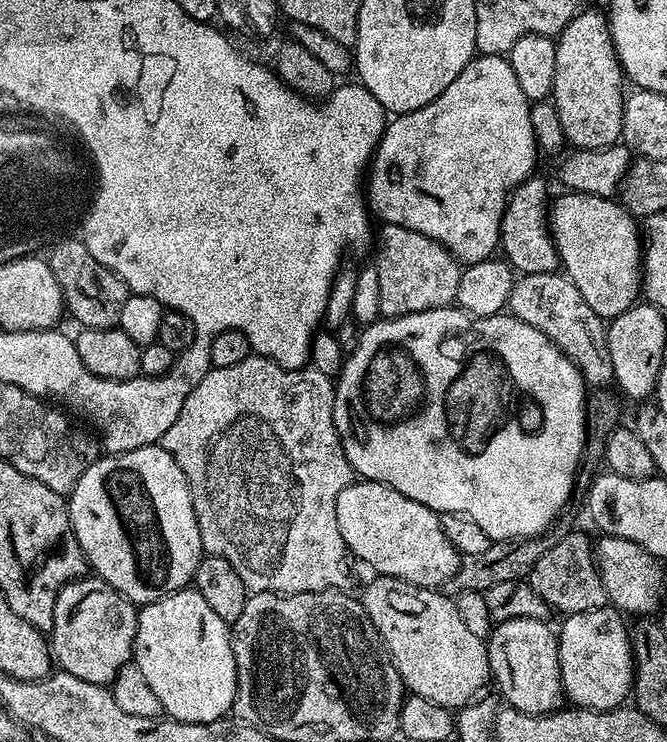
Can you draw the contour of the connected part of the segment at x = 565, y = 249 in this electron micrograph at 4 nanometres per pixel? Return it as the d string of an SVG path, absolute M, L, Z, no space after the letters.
M565 191L564 196L555 197L554 203L550 208L550 231L552 233L552 241L556 243L556 251L558 253L559 263L562 265L562 271L574 282L574 286L578 286L578 291L582 293L582 298L586 298L586 302L590 305L590 310L594 310L594 314L598 314L601 320L610 322L618 314L622 314L627 308L637 303L638 297L642 292L642 228L638 223L637 217L624 208L623 204L615 199L607 196L595 196L594 194L586 194L585 192L569 192Z

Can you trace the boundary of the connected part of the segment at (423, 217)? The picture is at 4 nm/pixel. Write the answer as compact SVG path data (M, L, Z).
M477 55L466 66L466 70L462 70L462 74L458 74L458 78L454 78L454 82L450 82L450 86L446 86L446 90L442 90L438 98L434 98L434 102L426 102L426 106L418 110L399 113L395 118L387 121L380 145L376 148L376 155L372 158L370 171L366 176L366 199L369 209L377 217L380 215L384 224L406 226L406 230L418 230L418 234L426 234L428 238L434 238L434 242L446 246L446 250L450 250L450 254L456 257L461 265L467 266L493 259L495 252L492 251L500 248L500 227L504 208L508 205L508 197L519 184L537 171L538 147L530 122L530 114L530 102L526 94L522 94L522 86L518 86L518 78L514 78L514 70L508 59L504 56Z

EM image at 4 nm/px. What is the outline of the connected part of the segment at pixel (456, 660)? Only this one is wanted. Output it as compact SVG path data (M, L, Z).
M377 575L364 588L362 603L370 622L378 630L384 647L392 657L392 665L398 670L404 687L413 696L430 698L438 706L449 710L459 710L472 703L481 695L484 683L489 683L488 645L483 639L470 634L469 628L459 617L455 599L444 595L443 591L419 588L405 580L393 576Z

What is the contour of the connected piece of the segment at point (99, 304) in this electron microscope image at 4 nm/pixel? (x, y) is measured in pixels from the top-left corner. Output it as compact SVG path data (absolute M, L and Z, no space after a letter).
M66 238L59 239L48 254L48 264L58 279L59 288L63 290L65 307L74 316L75 320L83 328L110 329L120 323L122 307L128 301L130 295L128 285L116 272L102 266L93 255L83 239Z

